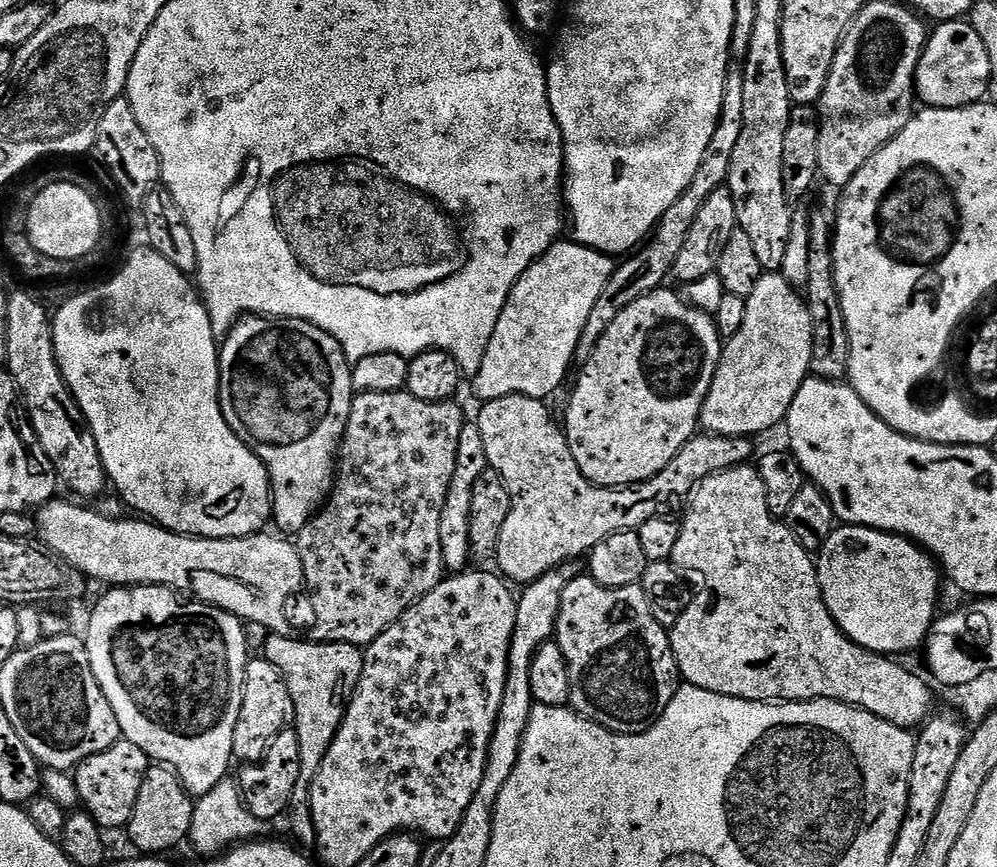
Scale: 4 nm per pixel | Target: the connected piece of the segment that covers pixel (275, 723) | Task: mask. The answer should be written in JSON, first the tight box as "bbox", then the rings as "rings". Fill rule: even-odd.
{"bbox":[232,658,293,762],"rings":[[[263,658],[249,659],[244,667],[244,689],[242,690],[242,710],[234,726],[232,754],[237,761],[251,762],[260,760],[268,749],[268,743],[283,728],[289,727],[293,719],[290,690],[284,681],[284,675],[270,661]]]}

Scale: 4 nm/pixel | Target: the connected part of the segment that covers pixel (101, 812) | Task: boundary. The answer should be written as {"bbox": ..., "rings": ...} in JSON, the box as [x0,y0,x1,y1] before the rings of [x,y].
{"bbox":[75,739,150,829],"rings":[[[126,739],[117,740],[114,746],[87,756],[75,769],[76,792],[84,803],[84,808],[93,816],[101,829],[123,829],[134,810],[134,802],[138,802],[138,790],[148,772],[150,761],[148,755],[134,742]]]}

